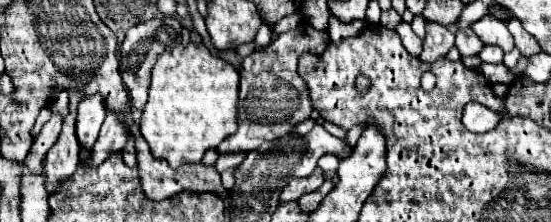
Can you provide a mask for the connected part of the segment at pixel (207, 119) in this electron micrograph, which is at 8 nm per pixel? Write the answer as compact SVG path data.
M174 46L164 52L150 82L150 94L140 120L140 132L146 138L152 156L164 158L172 168L186 162L200 162L204 152L216 148L224 138L236 132L236 104L238 104L238 70L214 58L206 46Z

